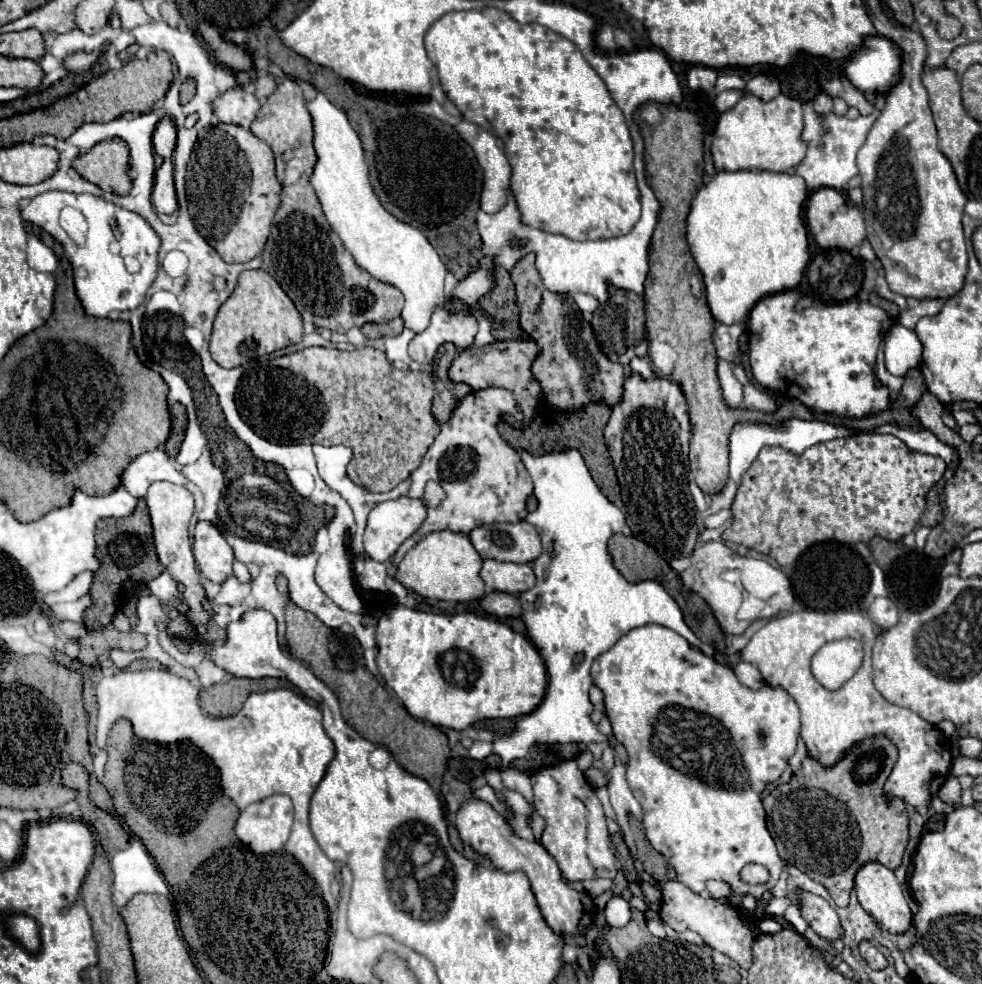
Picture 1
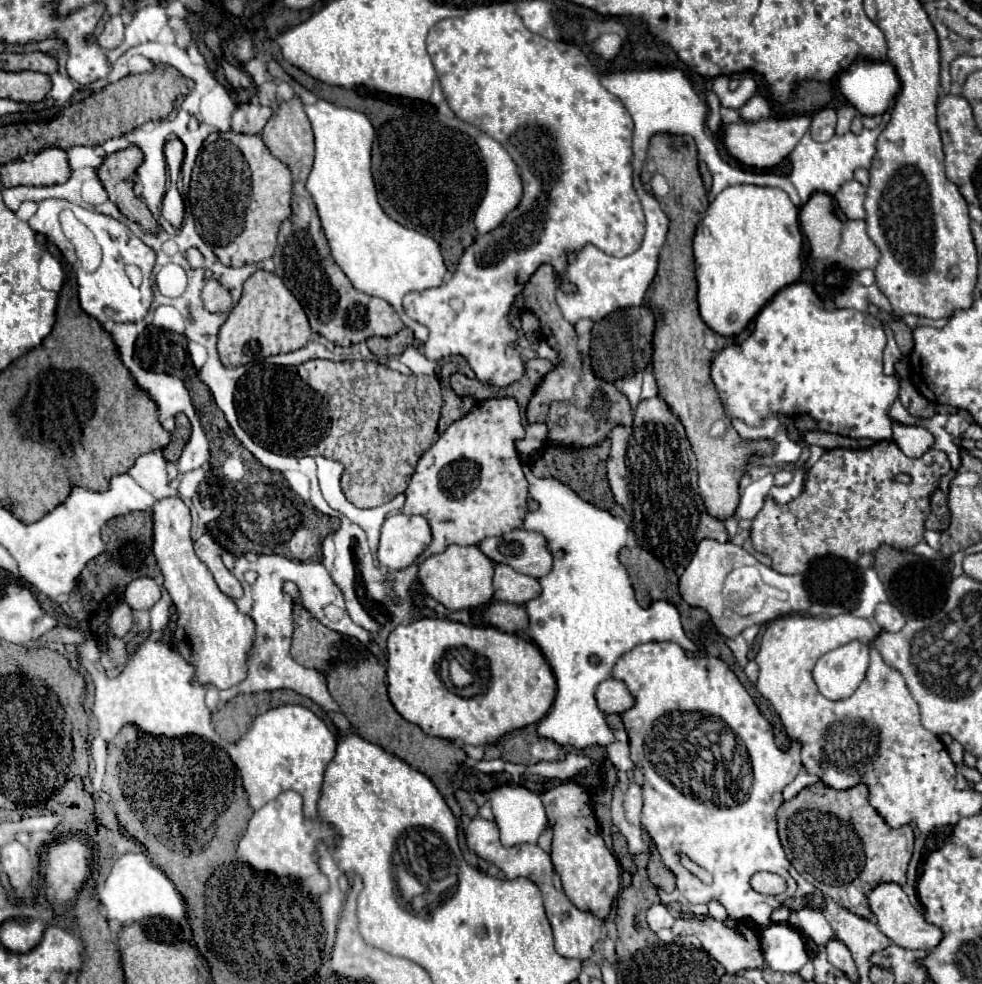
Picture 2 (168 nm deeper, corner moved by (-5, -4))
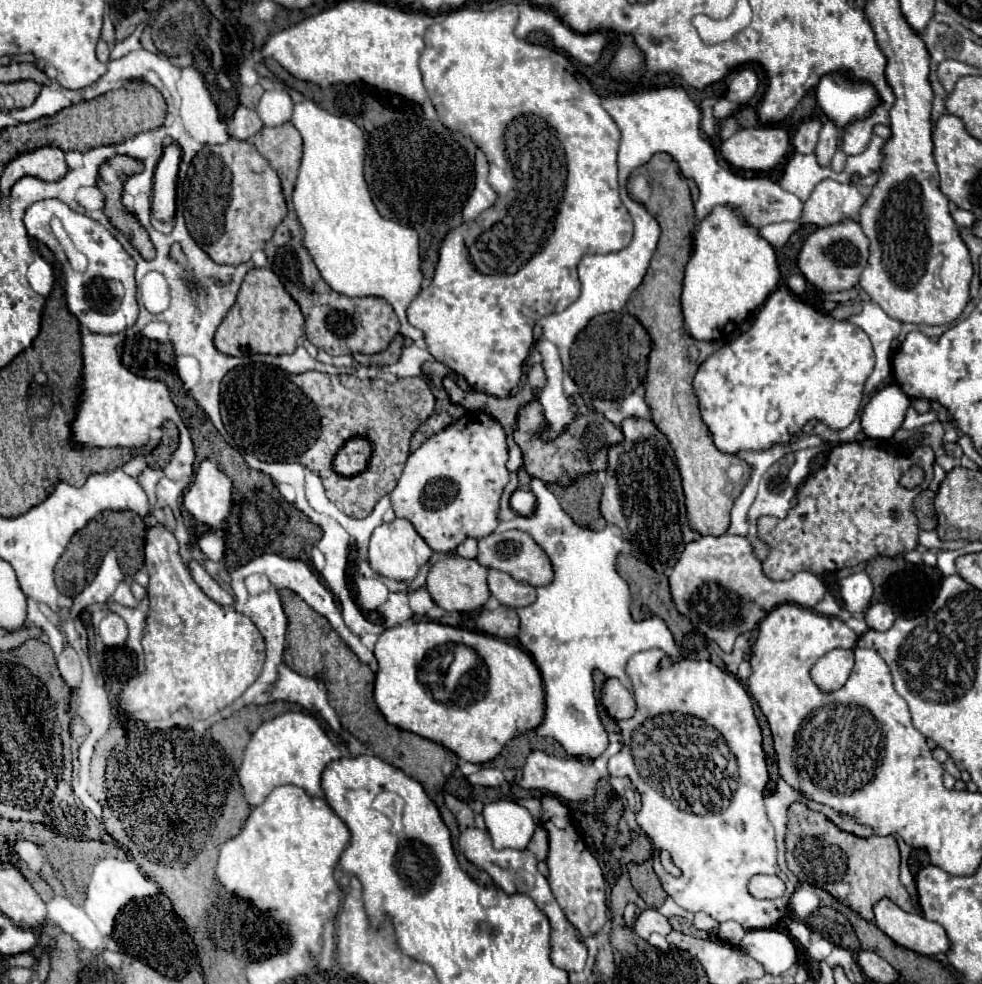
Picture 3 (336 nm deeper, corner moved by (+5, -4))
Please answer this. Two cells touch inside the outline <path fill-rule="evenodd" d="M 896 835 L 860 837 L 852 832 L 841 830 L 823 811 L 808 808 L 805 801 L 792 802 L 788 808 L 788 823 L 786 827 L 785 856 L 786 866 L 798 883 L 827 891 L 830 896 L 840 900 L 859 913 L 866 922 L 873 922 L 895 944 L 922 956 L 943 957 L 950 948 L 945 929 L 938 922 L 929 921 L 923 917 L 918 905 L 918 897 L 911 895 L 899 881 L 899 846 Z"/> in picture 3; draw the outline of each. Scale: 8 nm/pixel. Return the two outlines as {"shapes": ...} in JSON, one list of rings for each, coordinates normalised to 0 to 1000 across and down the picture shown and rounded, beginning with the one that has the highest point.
{"shapes":[[[[820,814],[807,815],[802,821],[802,836],[800,840],[799,870],[800,880],[813,897],[820,897],[826,901],[842,905],[845,911],[855,915],[875,928],[882,937],[890,936],[889,920],[897,913],[906,913],[922,927],[937,927],[935,912],[928,910],[915,895],[915,860],[912,849],[876,851],[868,846],[856,843],[838,824],[829,824],[823,821]]],[[[897,913],[889,920],[890,936],[893,943],[902,951],[905,951],[911,959],[939,972],[960,973],[967,963],[962,944],[955,937],[946,936],[940,932],[938,927],[922,927],[913,921],[906,913]]]]}

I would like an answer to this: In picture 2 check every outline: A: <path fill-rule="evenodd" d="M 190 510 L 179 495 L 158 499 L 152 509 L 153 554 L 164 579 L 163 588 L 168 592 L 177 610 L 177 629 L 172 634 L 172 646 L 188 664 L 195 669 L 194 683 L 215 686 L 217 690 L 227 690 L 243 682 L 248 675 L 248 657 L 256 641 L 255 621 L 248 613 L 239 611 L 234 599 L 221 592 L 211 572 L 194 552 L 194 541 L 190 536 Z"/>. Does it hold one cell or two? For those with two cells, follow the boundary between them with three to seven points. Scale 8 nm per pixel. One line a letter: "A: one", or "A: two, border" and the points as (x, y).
A: one

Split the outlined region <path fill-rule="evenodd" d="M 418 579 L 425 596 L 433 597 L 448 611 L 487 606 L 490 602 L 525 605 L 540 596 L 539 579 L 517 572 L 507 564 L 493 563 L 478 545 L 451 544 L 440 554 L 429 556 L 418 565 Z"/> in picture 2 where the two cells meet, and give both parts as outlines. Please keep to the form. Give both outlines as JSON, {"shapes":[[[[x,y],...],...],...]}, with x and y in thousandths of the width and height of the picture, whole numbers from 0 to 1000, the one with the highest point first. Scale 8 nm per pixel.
{"shapes":[[[[459,553],[448,563],[437,565],[426,574],[426,588],[433,606],[441,607],[456,621],[496,616],[503,609],[504,572],[492,564],[487,554]]],[[[507,572],[503,576],[502,597],[502,611],[527,615],[544,610],[552,600],[549,588],[531,583],[516,573]]]]}

